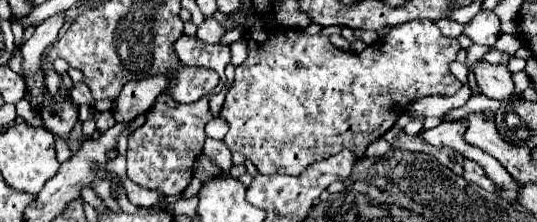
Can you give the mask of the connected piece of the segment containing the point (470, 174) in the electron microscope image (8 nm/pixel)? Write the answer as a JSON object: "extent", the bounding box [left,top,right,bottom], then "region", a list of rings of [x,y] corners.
{"extent":[463,159,497,193],"region":[[[463,159],[463,177],[467,181],[477,183],[479,187],[483,187],[489,193],[497,193],[497,187],[493,187],[493,183],[485,177],[485,171],[475,161],[471,161],[471,159]]]}

